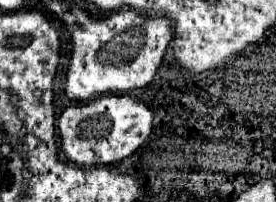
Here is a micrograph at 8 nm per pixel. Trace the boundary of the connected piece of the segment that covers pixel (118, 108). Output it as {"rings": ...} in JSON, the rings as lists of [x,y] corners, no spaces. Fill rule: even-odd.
{"rings":[[[128,94],[100,96],[86,104],[70,106],[62,112],[58,120],[62,136],[62,152],[76,166],[94,168],[102,164],[114,164],[140,148],[140,144],[150,136],[152,124],[154,112],[136,96]]]}

